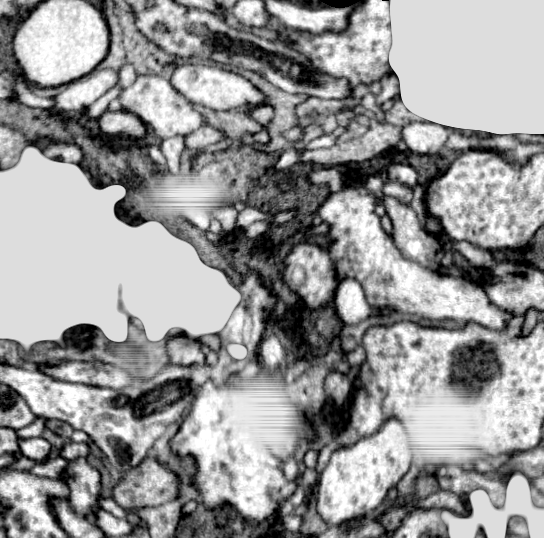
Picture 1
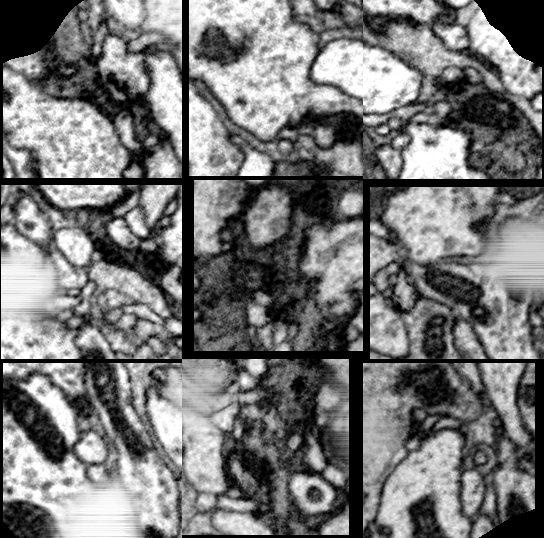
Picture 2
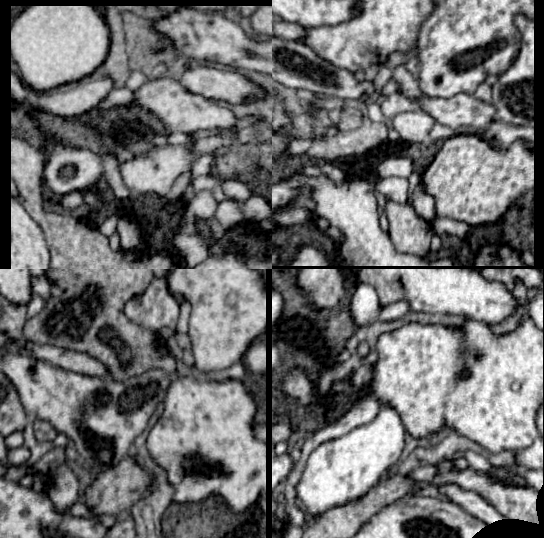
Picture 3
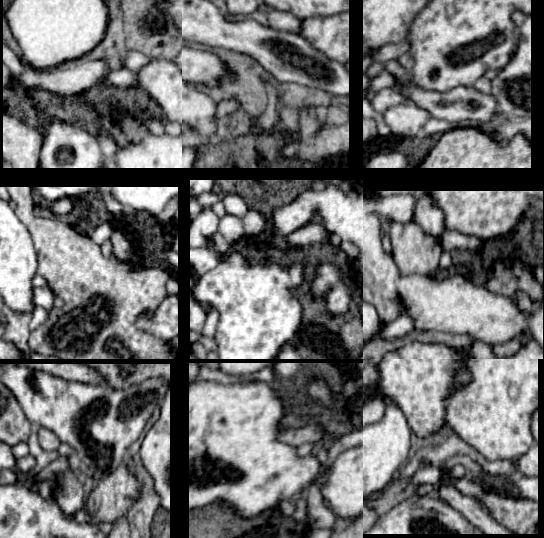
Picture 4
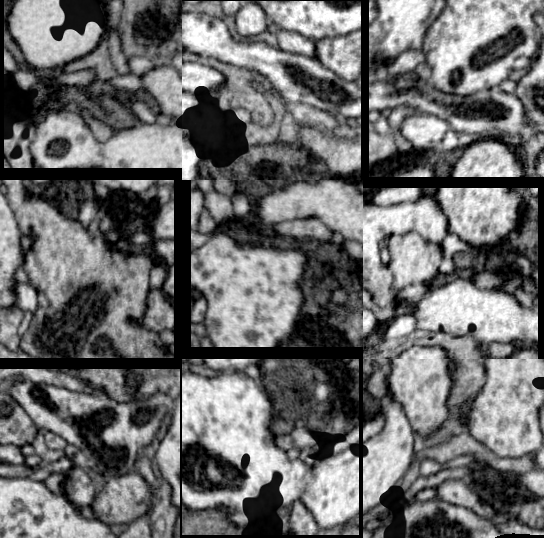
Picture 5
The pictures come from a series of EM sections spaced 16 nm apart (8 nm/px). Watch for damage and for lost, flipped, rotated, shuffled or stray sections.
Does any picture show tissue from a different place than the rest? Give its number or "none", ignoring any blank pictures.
none

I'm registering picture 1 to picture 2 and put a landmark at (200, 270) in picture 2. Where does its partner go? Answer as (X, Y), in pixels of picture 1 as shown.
(316, 189)

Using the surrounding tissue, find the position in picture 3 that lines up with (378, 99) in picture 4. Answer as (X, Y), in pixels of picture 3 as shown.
(387, 105)

